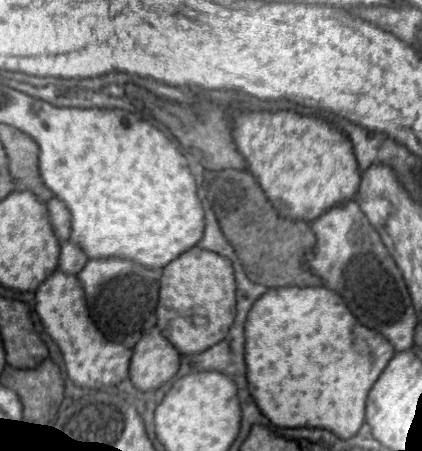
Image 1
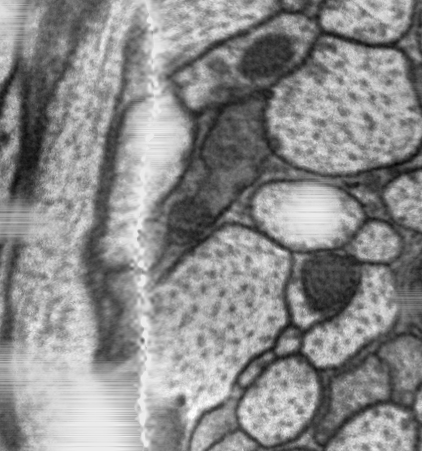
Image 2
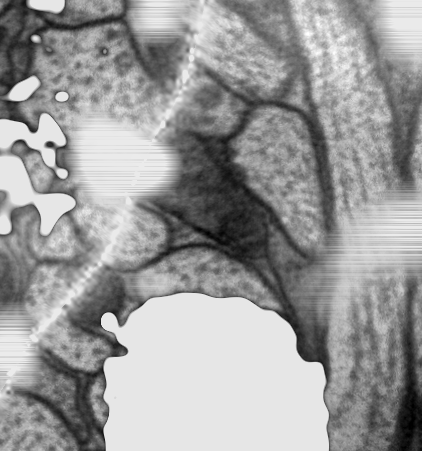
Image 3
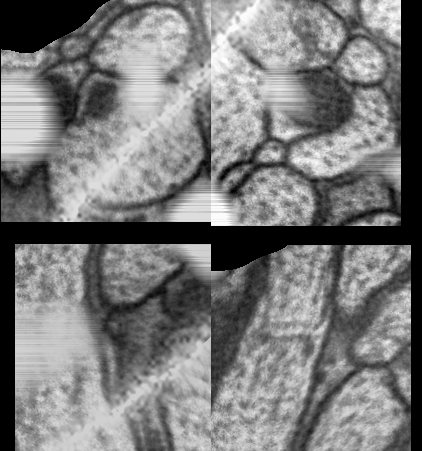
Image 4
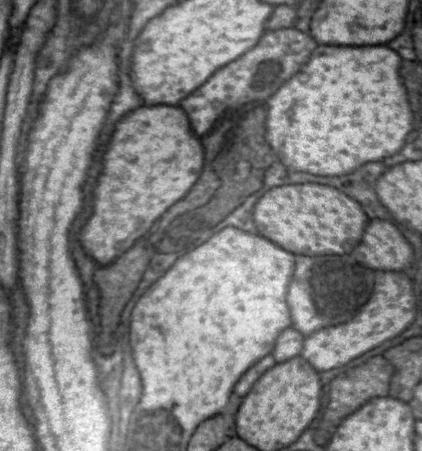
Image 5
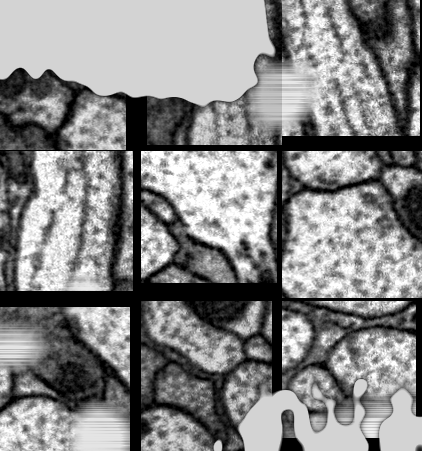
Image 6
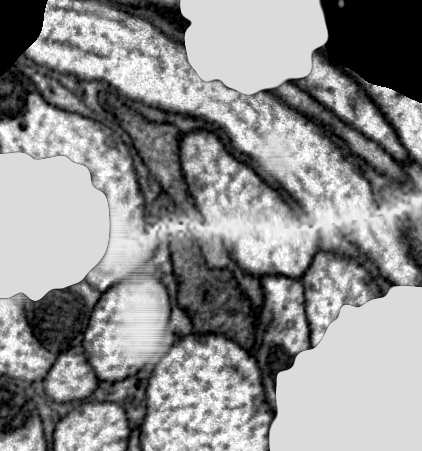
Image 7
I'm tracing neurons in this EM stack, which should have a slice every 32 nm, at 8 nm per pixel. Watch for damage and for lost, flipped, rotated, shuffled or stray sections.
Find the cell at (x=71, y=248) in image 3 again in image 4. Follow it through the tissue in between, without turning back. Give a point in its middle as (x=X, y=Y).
(x=364, y=63)

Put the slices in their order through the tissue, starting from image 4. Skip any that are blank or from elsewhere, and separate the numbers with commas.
4, 1, 6, 3, 2, 7, 5

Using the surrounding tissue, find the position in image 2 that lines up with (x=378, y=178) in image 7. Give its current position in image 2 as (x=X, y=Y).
(x=50, y=80)

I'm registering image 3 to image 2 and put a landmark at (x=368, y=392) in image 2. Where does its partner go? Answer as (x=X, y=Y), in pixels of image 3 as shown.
(x=38, y=385)

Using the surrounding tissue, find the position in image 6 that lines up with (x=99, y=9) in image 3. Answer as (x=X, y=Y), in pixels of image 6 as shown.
(x=357, y=172)

